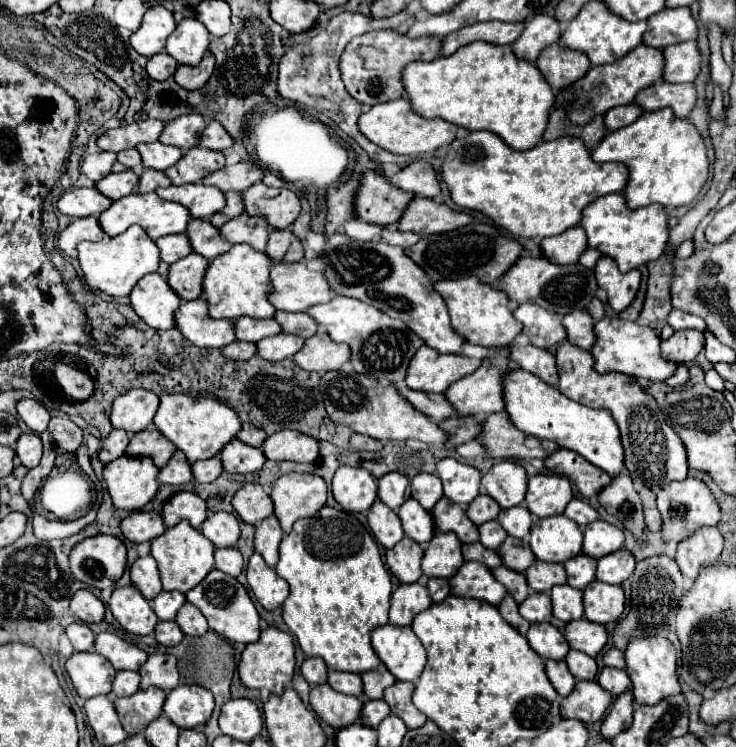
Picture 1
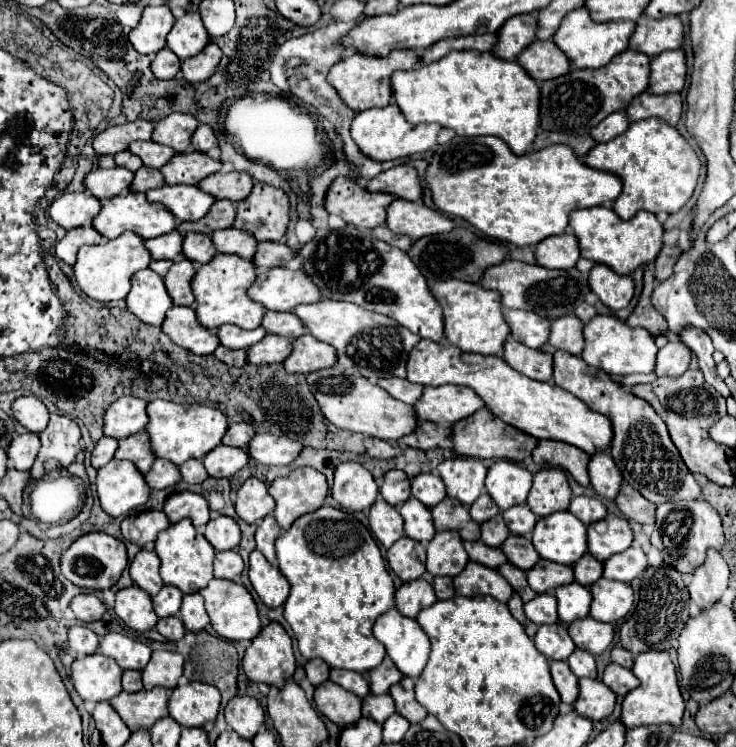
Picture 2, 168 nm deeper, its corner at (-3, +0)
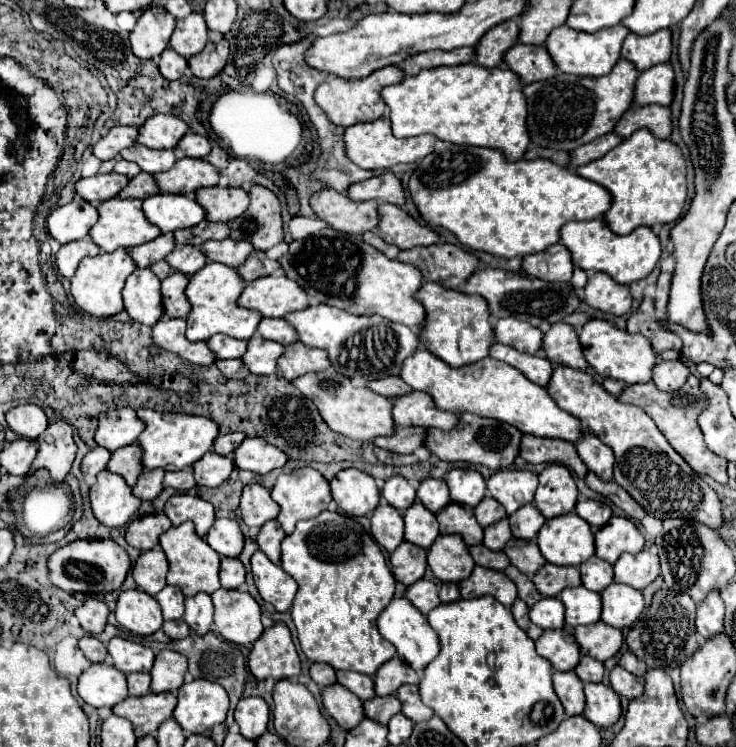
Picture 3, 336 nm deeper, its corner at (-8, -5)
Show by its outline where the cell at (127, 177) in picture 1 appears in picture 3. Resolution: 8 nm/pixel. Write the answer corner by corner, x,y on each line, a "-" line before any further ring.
108,173
108,175
94,175
88,179
80,179
76,183
76,191
92,205
100,205
102,201
108,201
116,197
126,185
128,177
118,175
118,173

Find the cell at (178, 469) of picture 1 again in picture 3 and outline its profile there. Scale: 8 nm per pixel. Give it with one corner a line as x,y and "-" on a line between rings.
164,469
144,471
140,475
140,481
136,483
136,487
132,487
132,493
136,493
136,497
140,497
142,501
156,499
164,489
164,473
166,473

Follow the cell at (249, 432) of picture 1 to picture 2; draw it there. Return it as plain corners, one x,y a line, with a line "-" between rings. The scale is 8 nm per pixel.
237,422
229,424
227,436
223,436
225,446
237,446
237,448
247,448
249,440
255,436
255,430
247,422

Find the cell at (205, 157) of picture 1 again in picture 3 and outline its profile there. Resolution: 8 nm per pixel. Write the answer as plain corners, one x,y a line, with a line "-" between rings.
178,159
170,171
156,173
156,183
160,185
162,193
180,193
192,195
200,187
216,185
220,173
206,161
206,159

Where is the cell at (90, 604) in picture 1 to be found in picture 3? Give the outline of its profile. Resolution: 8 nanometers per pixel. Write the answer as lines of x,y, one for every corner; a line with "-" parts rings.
90,597
82,607
76,609
76,617
82,625
82,629
90,635
100,635
106,627
106,621
108,621
108,607
102,599
94,599

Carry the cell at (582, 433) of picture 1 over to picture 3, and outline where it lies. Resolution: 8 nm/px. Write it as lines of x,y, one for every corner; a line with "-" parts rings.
420,347
414,355
404,361
400,377
416,391
426,391
428,395
432,395
434,403
444,411
468,411
480,417
506,421
522,433
534,437
562,439
570,443
578,443
584,437
582,423
568,411
560,409
544,387
532,385
532,381
528,381
522,373
516,373
516,369
492,357
454,369
428,349

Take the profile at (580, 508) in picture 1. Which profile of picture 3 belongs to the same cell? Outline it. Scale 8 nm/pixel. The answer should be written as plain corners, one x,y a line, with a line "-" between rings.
594,499
578,501
576,513
578,513
584,521
588,521
588,525
590,525
594,531
600,529
600,527
604,527
604,525
610,521
610,517
612,517
612,509
610,509
608,505
604,505
604,503
594,501

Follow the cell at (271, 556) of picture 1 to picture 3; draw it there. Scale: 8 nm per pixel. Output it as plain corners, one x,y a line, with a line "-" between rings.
274,519
274,521
268,521
260,527
260,533
258,533
258,545
260,549
268,555
268,559
278,565
280,563
280,543
282,539
286,537
286,533
282,531
280,523

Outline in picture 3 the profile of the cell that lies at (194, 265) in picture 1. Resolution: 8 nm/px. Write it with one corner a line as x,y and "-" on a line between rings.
174,271
162,281
162,303
166,317
182,317
186,319
192,305
184,293
188,285
188,275

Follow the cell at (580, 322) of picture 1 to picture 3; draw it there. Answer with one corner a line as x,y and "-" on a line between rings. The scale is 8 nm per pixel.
556,323
542,339
542,349
546,351
548,359
556,365
568,365
572,369
586,369
588,363
582,353
582,345
578,341
578,333
568,323

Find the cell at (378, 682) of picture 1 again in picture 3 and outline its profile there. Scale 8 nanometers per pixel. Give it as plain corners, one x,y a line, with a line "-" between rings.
392,657
390,661
386,661
376,671
374,683
376,683
376,695
388,697
388,695
394,695
400,685
418,683
418,675
416,675
416,671
408,663
400,661
398,657

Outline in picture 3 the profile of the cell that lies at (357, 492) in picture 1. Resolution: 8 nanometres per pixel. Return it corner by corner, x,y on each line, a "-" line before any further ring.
344,469
330,481
330,485
334,501
348,515
366,515
378,505
380,491
374,477
364,471

